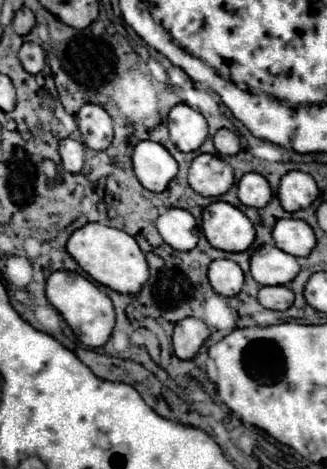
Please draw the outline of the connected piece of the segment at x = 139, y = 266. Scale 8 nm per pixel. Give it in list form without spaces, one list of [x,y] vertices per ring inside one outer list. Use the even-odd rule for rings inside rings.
[[[86,224],[72,232],[72,236],[66,242],[66,250],[84,272],[88,272],[96,282],[116,292],[136,294],[148,280],[148,264],[142,250],[138,248],[136,240],[122,230],[104,224]]]

